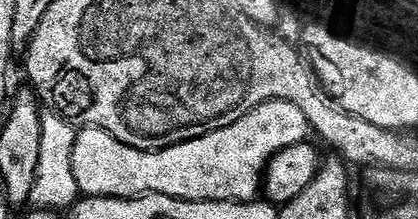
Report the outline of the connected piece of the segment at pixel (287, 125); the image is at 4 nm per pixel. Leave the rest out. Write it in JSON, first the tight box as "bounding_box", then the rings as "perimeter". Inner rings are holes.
{"bounding_box":[72,99,310,203],"perimeter":[[[274,99],[252,109],[240,121],[224,129],[216,129],[204,137],[184,141],[163,151],[141,151],[124,145],[104,129],[84,127],[77,132],[72,149],[72,173],[83,196],[91,199],[133,199],[139,195],[167,195],[184,201],[220,201],[221,203],[252,203],[264,187],[264,172],[270,158],[297,143],[307,142],[310,122],[288,101]]]}

